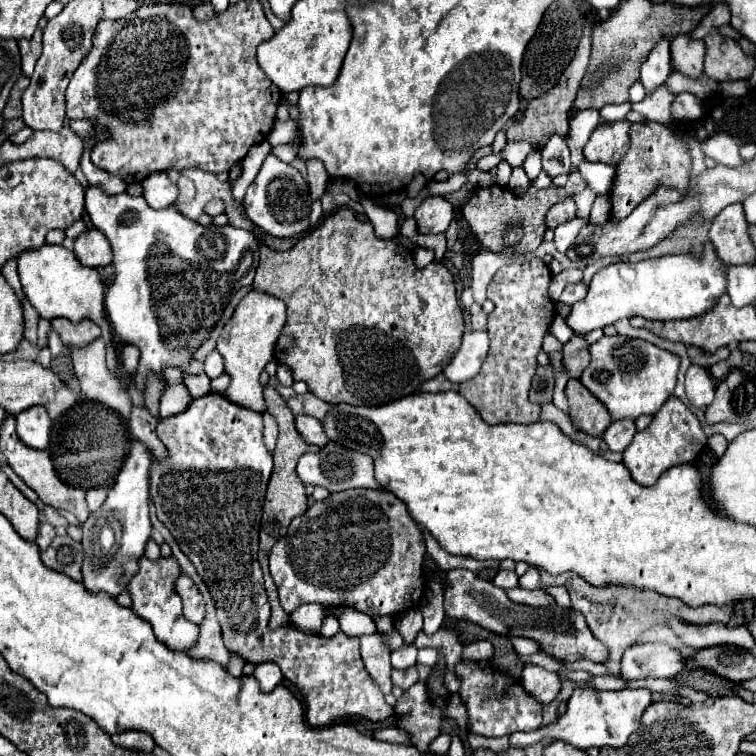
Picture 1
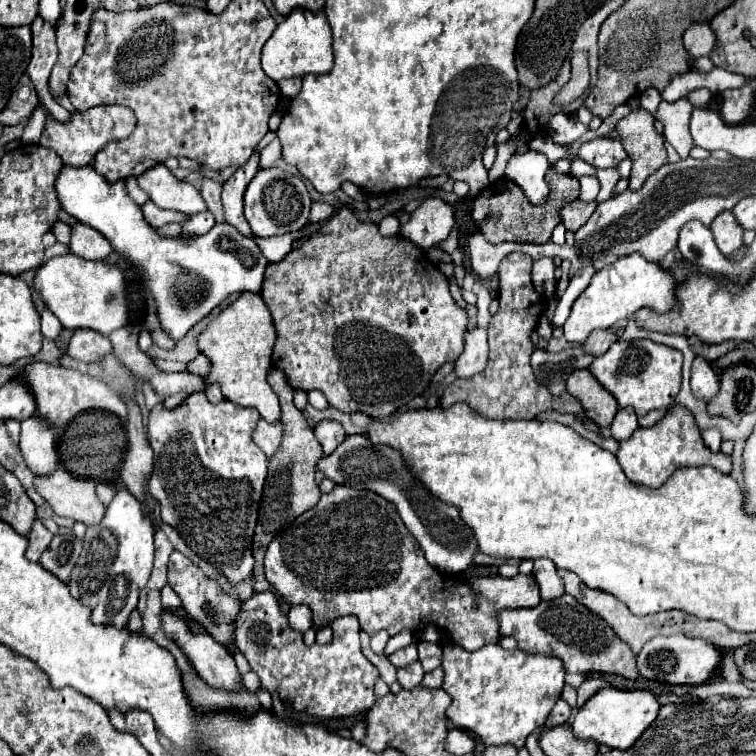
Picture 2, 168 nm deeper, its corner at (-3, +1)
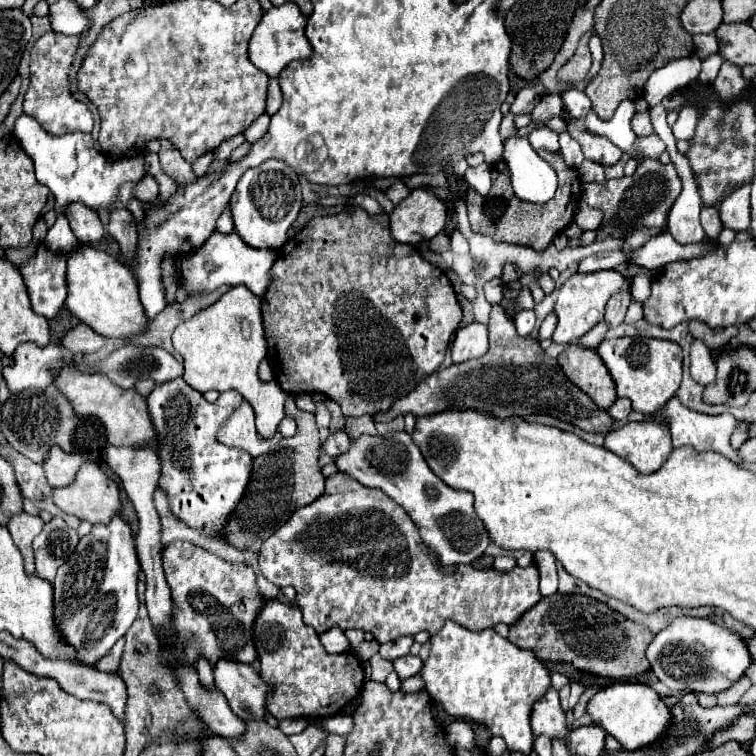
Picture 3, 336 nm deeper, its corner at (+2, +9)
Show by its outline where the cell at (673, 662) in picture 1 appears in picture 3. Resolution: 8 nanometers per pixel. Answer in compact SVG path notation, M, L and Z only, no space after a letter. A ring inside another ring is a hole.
M701 617L673 619L649 643L647 659L651 663L651 671L669 689L695 693L719 693L727 689L733 681L737 681L751 665L745 639L723 625L711 623L709 619Z

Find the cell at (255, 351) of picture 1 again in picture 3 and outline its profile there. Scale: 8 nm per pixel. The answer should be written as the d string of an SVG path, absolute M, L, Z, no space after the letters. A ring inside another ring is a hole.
M243 285L231 287L219 301L199 311L175 329L173 347L183 355L183 379L193 389L201 393L211 389L219 393L229 389L239 391L255 411L257 431L263 437L273 437L281 419L285 417L283 403L287 399L287 393L283 393L279 383L263 383L257 375L257 367L267 355L267 339L261 319L261 299L257 295L251 295L251 291Z

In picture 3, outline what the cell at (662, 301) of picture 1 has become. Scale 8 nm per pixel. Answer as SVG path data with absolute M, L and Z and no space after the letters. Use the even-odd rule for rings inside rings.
M597 271L597 273L575 273L573 277L569 277L561 289L557 291L557 303L555 303L555 313L557 313L557 329L553 333L553 341L555 343L575 343L583 333L587 333L591 327L595 327L605 311L607 301L611 299L611 295L619 293L621 289L631 287L629 277L621 275L619 271Z

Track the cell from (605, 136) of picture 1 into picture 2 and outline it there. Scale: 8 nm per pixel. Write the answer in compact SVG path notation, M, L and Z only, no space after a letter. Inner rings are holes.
M600 137L584 143L578 151L578 157L598 169L608 169L616 167L622 159L626 159L626 151L618 139Z

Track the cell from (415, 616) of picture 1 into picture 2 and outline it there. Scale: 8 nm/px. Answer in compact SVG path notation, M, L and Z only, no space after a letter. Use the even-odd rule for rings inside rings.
M402 631L402 633L394 635L394 637L390 639L390 643L388 643L386 655L388 655L388 653L392 653L392 651L398 651L398 649L402 649L402 647L406 647L408 643L414 643L414 635L412 635L410 631Z

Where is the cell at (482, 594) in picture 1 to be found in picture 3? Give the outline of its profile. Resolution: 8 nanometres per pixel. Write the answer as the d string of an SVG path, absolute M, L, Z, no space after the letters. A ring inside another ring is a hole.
M553 593L525 611L509 627L507 639L517 647L533 649L543 661L567 661L579 671L601 677L633 677L649 669L645 649L653 633L591 597L579 595L577 601L575 595Z

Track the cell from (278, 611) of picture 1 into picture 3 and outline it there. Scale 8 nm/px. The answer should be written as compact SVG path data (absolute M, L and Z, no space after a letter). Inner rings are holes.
M287 399L285 403L285 415L295 417L297 433L291 439L283 439L275 447L269 449L269 453L261 455L253 463L251 481L247 485L243 505L235 511L235 517L227 525L227 541L241 549L241 551L253 551L257 553L263 539L267 539L271 533L275 533L295 509L315 501L323 493L323 475L317 465L317 457L321 453L321 439L315 425L313 413L301 411L295 407L293 399Z

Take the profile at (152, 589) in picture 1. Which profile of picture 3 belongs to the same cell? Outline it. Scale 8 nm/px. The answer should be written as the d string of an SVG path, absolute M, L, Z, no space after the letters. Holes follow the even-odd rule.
M219 659L213 667L215 687L223 691L231 711L243 721L265 719L265 695L269 687L247 663Z

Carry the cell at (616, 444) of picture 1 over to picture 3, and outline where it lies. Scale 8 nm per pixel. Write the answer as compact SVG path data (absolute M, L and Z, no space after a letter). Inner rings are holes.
M617 399L607 413L609 413L615 421L625 421L627 415L631 413L631 401L629 401L629 399Z

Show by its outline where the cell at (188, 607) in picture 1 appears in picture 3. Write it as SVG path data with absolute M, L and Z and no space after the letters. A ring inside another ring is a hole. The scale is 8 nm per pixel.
M175 541L163 549L163 569L173 597L173 623L179 647L185 647L187 663L205 655L211 665L219 657L251 663L257 653L251 639L251 625L261 607L255 573L247 563L227 563L191 543Z

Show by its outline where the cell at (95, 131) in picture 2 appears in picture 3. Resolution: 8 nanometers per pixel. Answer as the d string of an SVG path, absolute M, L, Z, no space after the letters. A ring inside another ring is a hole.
M45 33L31 51L31 85L25 93L23 111L33 117L43 129L51 135L67 135L67 133L91 133L93 129L93 113L85 103L79 103L69 93L67 73L63 69L71 67L75 47L79 37L67 37L61 33Z

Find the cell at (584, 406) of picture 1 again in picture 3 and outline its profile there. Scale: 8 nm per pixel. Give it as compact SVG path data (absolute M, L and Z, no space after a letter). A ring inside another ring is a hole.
M567 345L567 349L557 357L563 373L583 389L599 409L609 409L617 399L615 383L599 359L595 349L583 349L579 345Z

